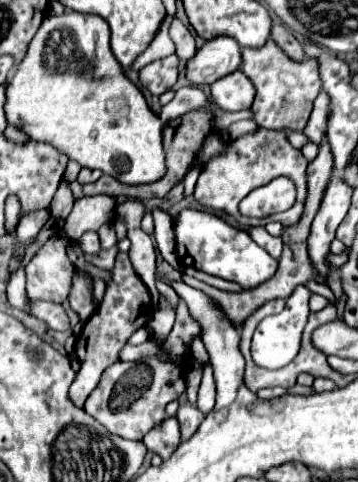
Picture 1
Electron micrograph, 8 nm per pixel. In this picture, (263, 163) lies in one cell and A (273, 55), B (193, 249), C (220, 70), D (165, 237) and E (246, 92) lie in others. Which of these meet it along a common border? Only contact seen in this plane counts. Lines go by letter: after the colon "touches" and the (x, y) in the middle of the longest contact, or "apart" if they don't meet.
A: touches (270, 129)
B: touches (212, 210)
C: apart
D: apart
E: apart

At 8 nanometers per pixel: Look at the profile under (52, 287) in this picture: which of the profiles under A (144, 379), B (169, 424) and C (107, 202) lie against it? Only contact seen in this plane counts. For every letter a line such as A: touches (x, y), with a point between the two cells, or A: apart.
A: apart
B: apart
C: touches (66, 234)

